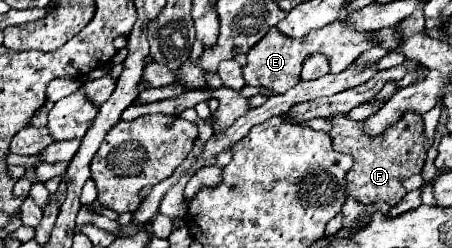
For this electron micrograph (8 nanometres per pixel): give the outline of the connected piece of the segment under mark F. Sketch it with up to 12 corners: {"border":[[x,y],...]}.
{"border":[[408,114],[368,136],[332,116],[334,150],[350,154],[346,196],[390,206],[420,174],[432,142]]}

